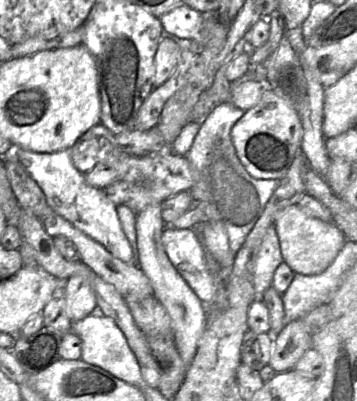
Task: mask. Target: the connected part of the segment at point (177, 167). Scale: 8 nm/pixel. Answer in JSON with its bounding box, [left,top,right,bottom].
[70,123,193,214]

